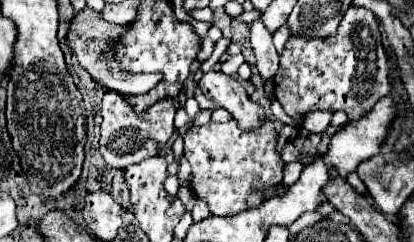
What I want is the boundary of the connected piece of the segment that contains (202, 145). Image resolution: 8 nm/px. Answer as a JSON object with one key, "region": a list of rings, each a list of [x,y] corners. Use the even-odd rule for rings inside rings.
{"region":[[[231,119],[229,123],[209,121],[203,127],[193,127],[183,137],[185,157],[191,163],[191,187],[197,199],[205,201],[213,215],[235,215],[247,209],[247,195],[281,183],[281,171],[285,161],[275,151],[277,131],[271,121],[263,123],[255,131],[241,131]]]}

